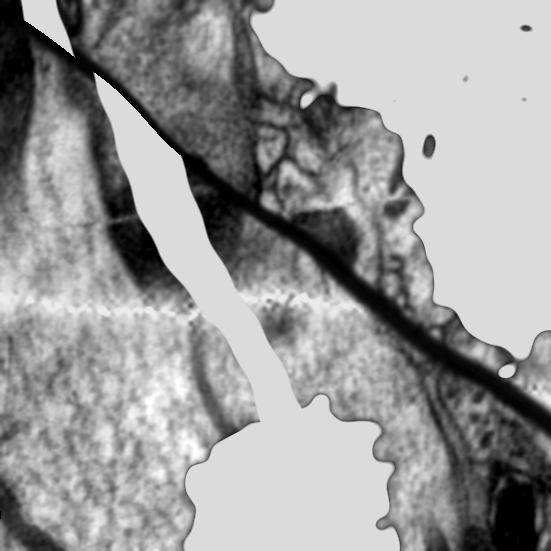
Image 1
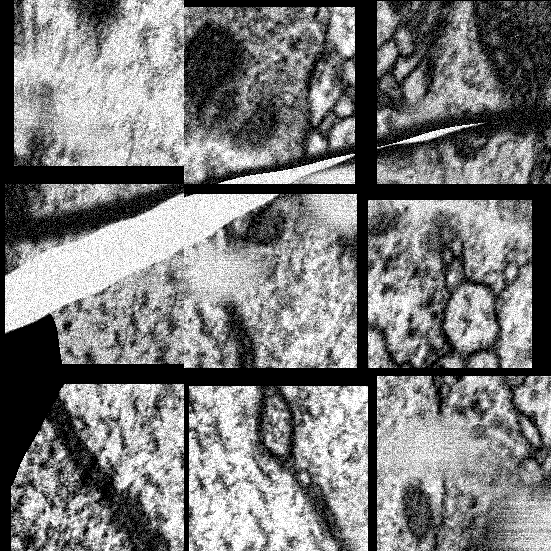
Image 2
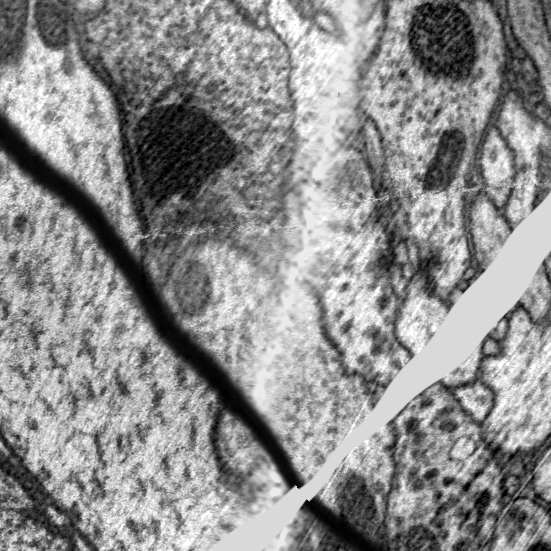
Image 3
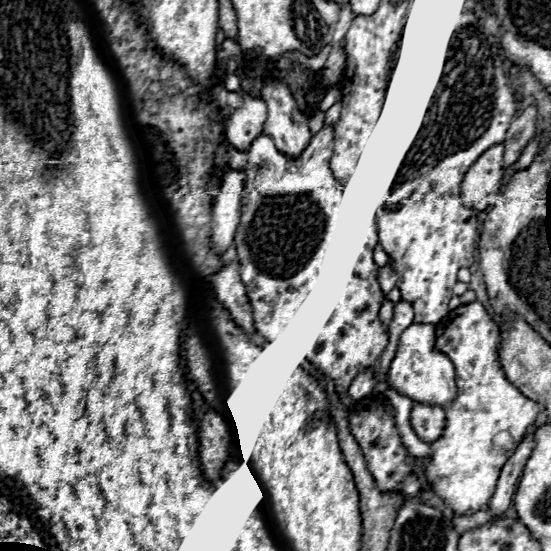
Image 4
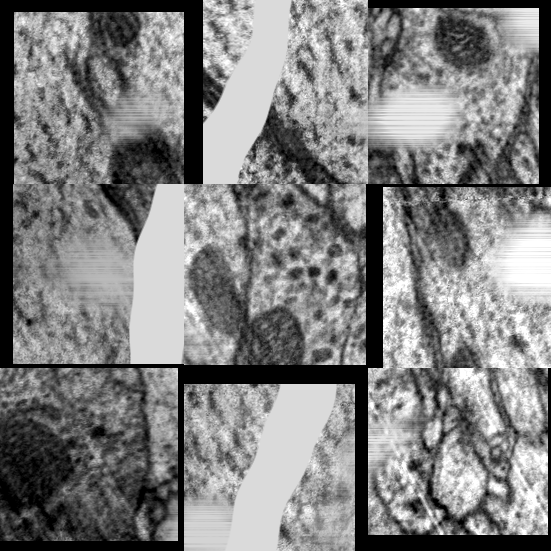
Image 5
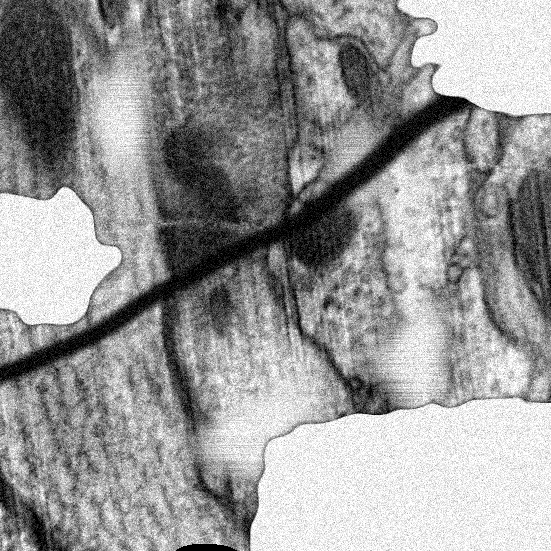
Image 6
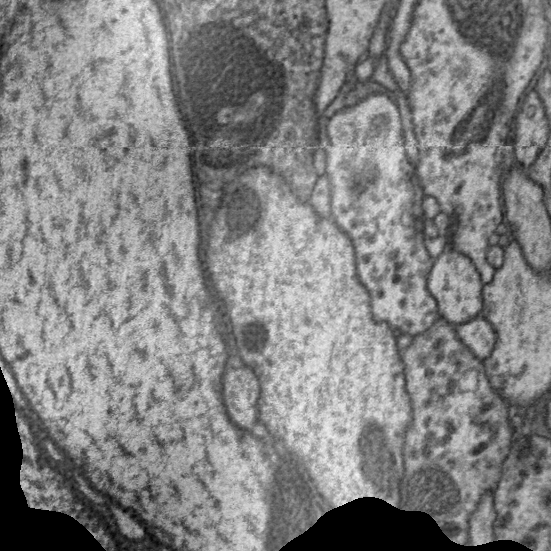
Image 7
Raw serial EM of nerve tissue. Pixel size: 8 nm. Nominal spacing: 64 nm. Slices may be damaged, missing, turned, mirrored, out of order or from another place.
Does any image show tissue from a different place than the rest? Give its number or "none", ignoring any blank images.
none

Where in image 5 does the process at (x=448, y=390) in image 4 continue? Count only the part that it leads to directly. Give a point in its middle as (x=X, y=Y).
(x=459, y=482)

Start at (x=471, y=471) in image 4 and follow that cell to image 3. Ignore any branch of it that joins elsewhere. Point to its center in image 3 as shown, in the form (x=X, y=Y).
(x=533, y=373)

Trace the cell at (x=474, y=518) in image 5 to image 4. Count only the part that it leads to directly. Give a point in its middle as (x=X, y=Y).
(x=428, y=422)

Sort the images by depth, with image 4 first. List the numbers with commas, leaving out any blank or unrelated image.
4, 1, 6, 2, 7, 3, 5

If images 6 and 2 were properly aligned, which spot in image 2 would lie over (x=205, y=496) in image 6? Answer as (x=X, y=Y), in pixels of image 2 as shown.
(x=267, y=461)

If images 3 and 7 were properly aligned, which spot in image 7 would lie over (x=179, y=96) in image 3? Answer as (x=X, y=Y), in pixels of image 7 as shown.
(x=218, y=8)

